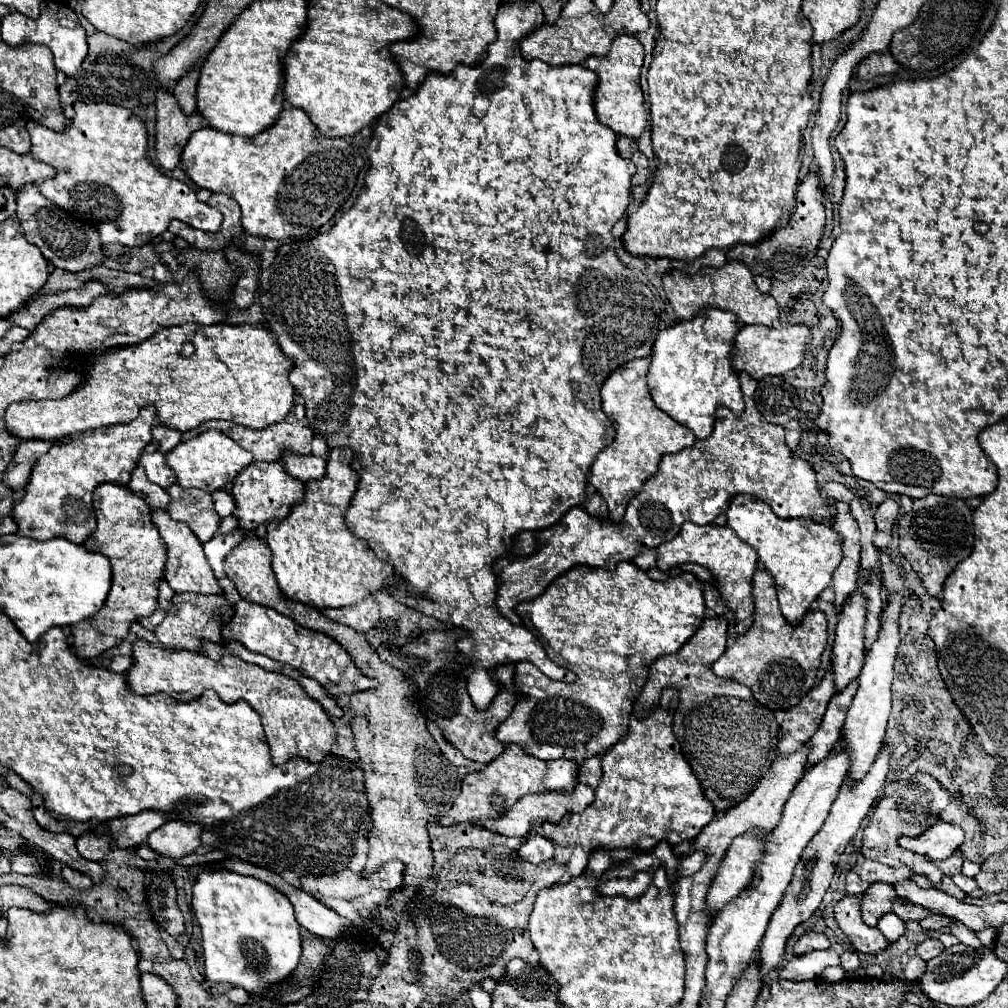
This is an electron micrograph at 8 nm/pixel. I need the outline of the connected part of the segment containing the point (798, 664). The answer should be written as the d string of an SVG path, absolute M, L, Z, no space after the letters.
M759 568L753 576L753 602L755 602L755 612L753 612L753 624L751 628L743 634L737 636L731 646L719 656L719 660L713 662L711 670L715 676L735 680L751 690L755 700L759 700L763 706L767 706L771 712L777 710L787 710L795 706L813 686L815 686L815 676L819 670L819 660L827 644L827 620L823 612L807 612L805 622L799 626L789 626L777 606L777 594L775 594L775 582L769 578L769 572Z

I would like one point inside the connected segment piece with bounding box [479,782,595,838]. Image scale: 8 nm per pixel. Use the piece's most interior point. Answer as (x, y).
(528, 812)

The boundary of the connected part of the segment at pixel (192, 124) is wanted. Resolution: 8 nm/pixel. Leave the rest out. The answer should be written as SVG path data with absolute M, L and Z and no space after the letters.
M159 90L157 92L157 124L155 124L155 156L165 170L173 170L179 164L181 152L185 142L189 140L191 132L197 128L207 126L207 122L199 116L183 116L177 100L171 92Z

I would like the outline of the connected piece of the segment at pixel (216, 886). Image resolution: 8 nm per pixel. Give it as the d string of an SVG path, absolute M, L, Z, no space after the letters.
M229 870L205 872L193 884L193 908L203 934L209 982L227 982L259 994L283 982L297 968L303 950L301 926L289 898L269 884Z

